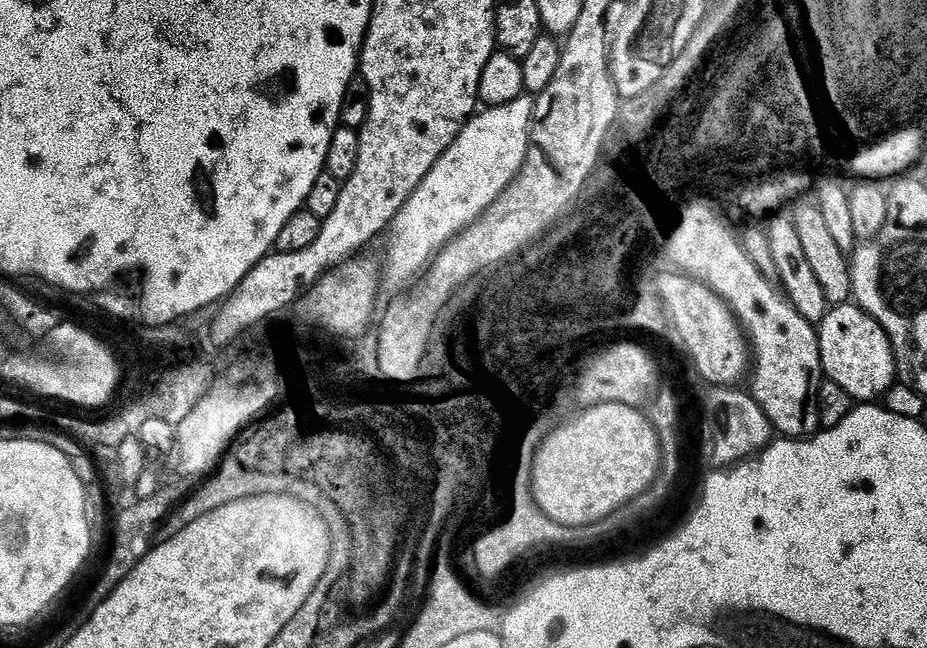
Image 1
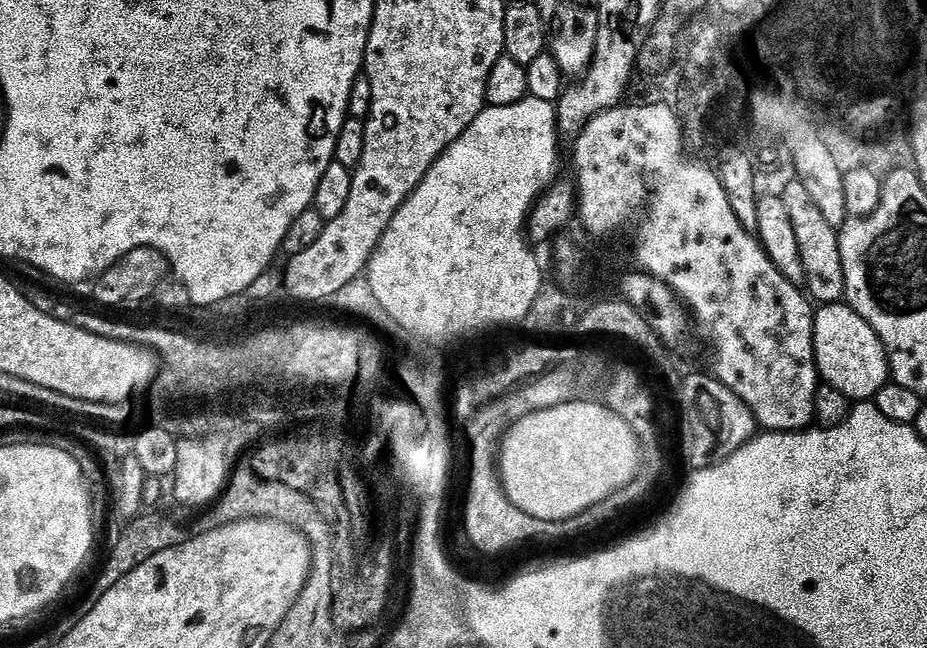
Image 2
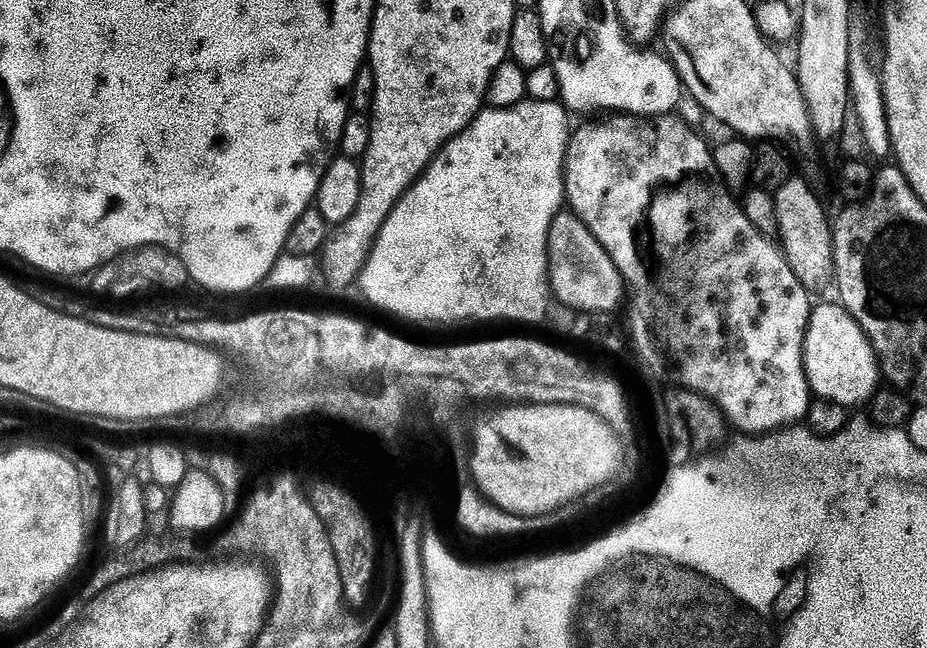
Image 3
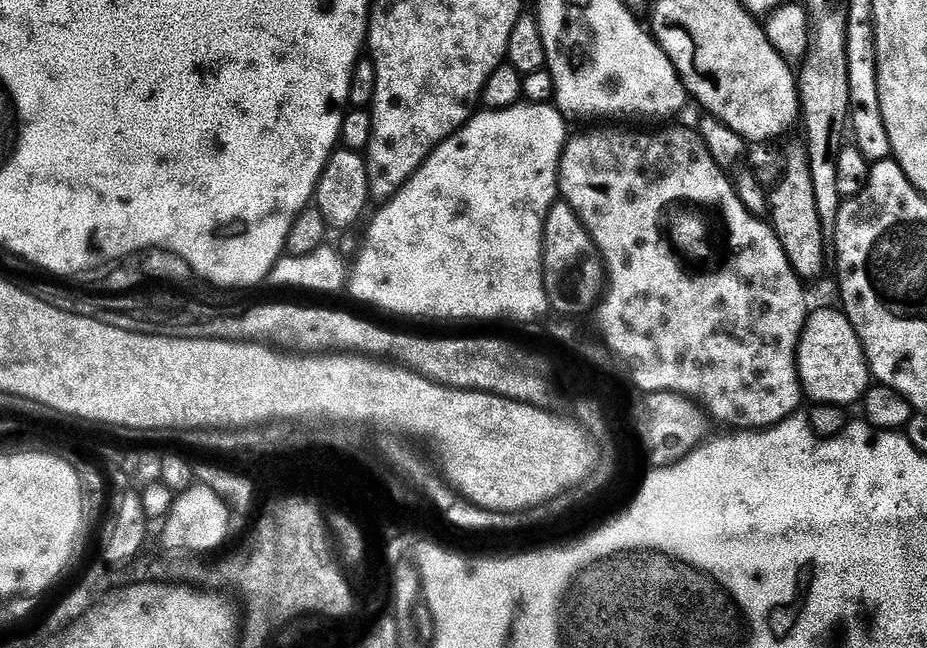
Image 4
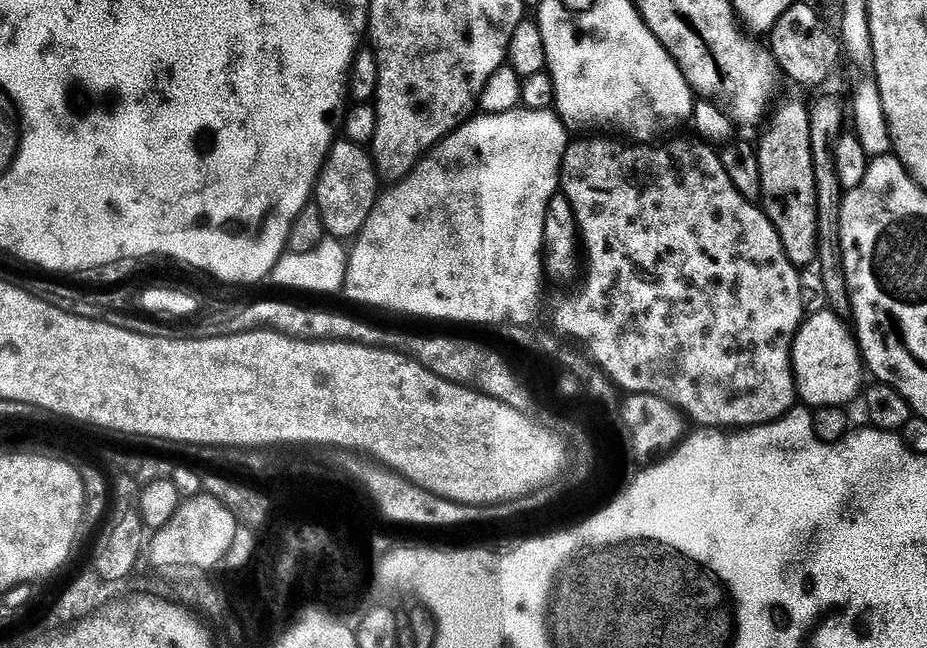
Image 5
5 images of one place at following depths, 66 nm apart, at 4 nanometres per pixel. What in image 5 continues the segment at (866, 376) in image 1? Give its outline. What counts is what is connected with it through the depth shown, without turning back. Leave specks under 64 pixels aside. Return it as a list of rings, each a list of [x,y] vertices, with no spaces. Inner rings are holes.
[[[821,310],[807,317],[800,329],[796,332],[796,340],[792,344],[792,373],[796,376],[796,390],[799,399],[803,401],[809,409],[825,408],[826,406],[851,405],[851,400],[861,395],[865,387],[866,365],[860,354],[860,346],[856,342],[853,329],[848,328],[843,319],[835,316],[833,312]]]

